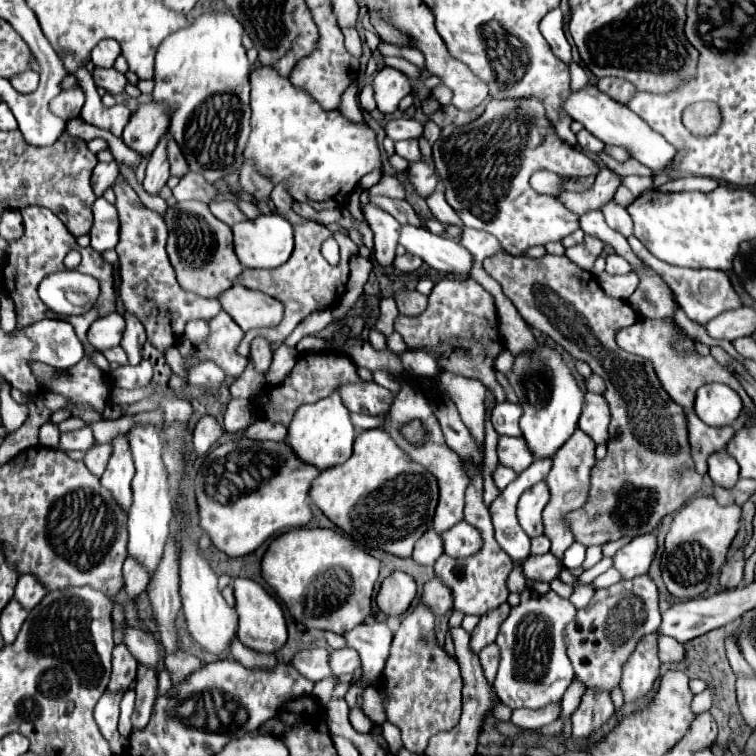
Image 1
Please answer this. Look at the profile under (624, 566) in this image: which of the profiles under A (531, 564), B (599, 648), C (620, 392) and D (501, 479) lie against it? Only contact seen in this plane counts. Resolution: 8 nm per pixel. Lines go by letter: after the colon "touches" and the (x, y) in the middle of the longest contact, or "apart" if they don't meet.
A: apart
B: touches (634, 577)
C: touches (643, 534)
D: apart

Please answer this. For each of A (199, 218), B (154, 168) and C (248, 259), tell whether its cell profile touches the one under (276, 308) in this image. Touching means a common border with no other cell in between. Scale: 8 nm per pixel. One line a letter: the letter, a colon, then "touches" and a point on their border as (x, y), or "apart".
A: touches (226, 290)
B: apart
C: apart

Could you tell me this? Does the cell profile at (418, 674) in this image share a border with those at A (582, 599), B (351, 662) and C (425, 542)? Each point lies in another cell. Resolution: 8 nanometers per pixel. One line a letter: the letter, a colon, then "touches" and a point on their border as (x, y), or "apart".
A: apart
B: apart
C: apart

